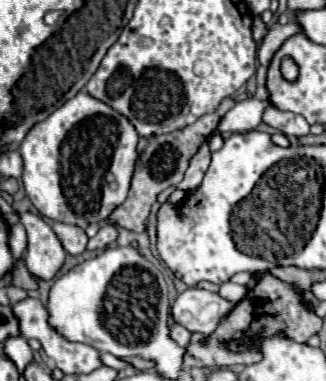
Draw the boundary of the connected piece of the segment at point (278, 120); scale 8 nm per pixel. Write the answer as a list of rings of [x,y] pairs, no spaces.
[[[267,107],[263,111],[263,121],[283,131],[287,137],[301,137],[309,133],[309,123],[305,121],[305,117],[291,113],[291,111],[279,111],[275,107]]]

